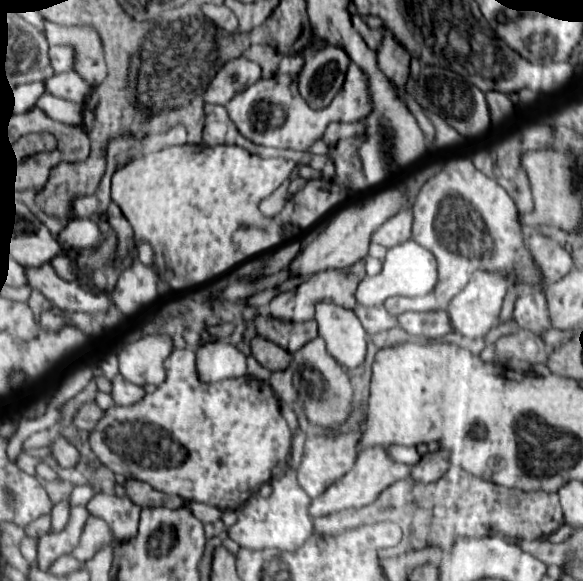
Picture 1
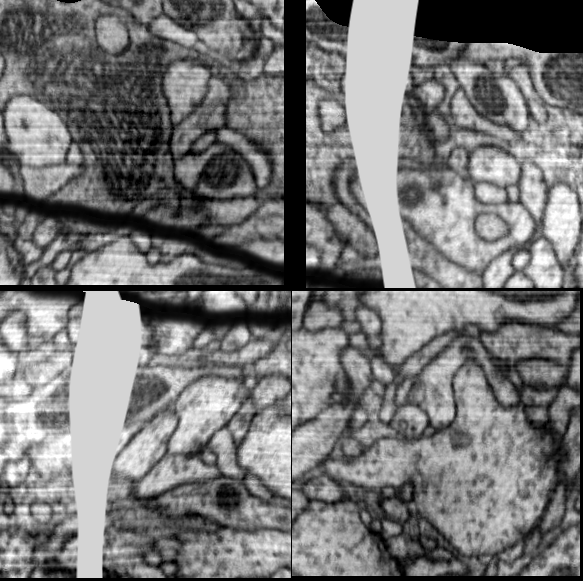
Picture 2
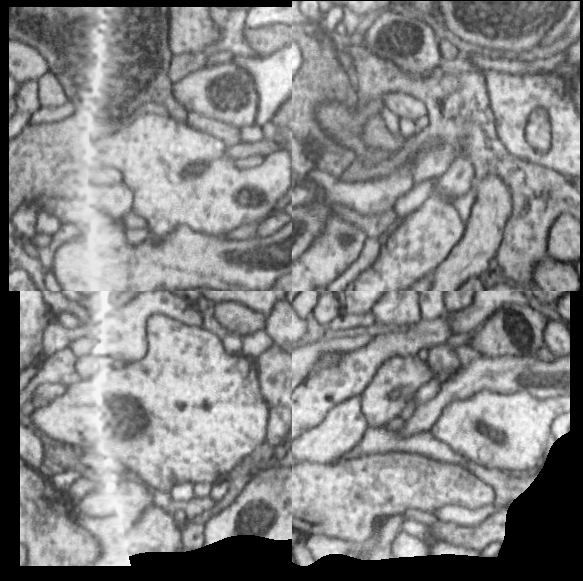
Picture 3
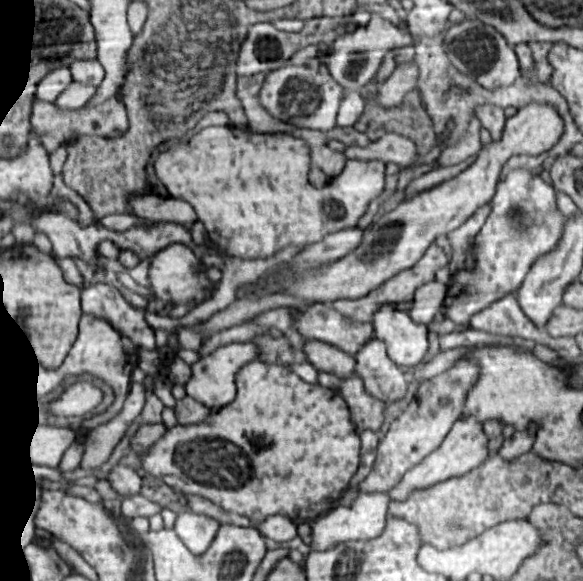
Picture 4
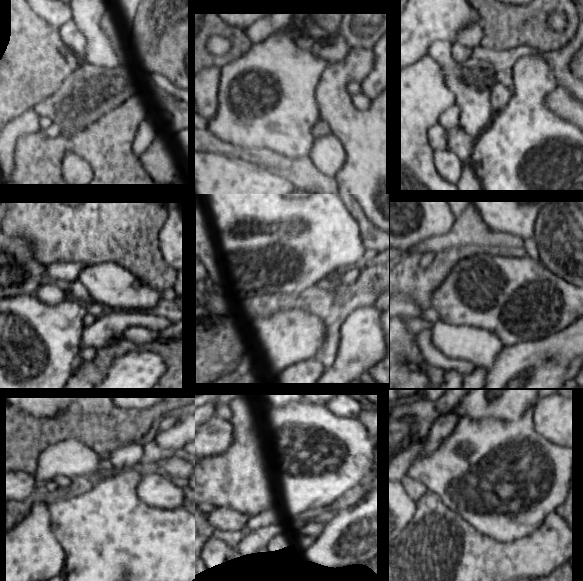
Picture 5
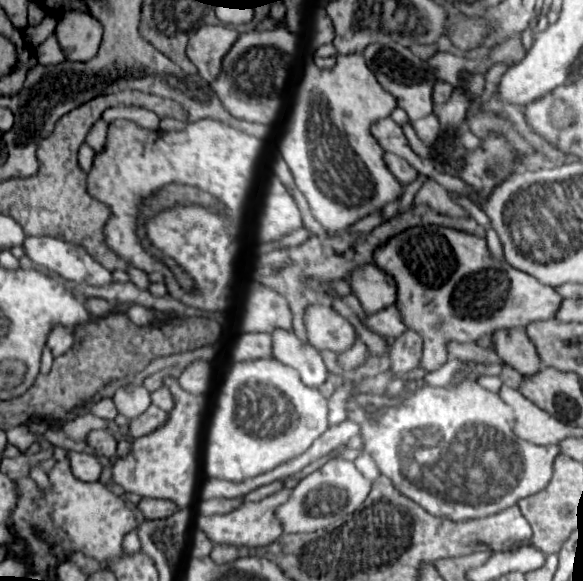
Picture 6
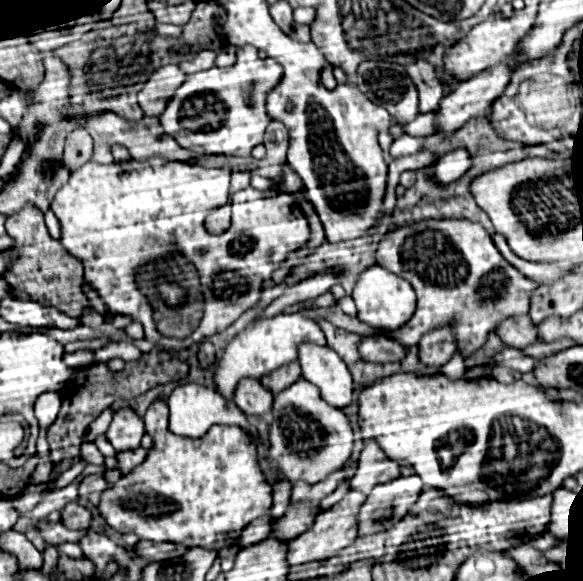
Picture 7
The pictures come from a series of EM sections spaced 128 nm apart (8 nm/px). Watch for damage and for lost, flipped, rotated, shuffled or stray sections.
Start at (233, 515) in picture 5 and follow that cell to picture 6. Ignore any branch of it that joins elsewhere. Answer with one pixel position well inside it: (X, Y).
(153, 509)

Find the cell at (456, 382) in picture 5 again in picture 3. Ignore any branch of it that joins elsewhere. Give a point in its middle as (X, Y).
(494, 200)

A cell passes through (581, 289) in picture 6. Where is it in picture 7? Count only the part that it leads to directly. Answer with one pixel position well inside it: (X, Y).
(543, 273)

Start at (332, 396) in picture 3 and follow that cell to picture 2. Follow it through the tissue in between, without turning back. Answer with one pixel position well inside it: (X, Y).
(54, 455)

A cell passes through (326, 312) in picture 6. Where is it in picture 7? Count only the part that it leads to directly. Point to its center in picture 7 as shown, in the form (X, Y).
(379, 350)

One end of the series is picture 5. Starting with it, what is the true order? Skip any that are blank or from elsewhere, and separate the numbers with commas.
5, 6, 7, 1, 4, 3, 2

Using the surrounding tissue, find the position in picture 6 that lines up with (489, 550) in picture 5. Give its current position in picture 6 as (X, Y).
(448, 541)

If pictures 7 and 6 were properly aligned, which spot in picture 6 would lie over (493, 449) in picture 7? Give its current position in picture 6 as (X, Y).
(456, 450)

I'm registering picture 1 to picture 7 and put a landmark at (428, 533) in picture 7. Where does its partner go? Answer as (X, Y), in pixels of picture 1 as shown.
(443, 522)

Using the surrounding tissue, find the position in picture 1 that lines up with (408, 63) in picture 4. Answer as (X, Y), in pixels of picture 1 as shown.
(368, 88)

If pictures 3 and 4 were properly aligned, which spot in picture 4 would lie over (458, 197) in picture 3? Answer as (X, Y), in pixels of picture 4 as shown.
(542, 188)

